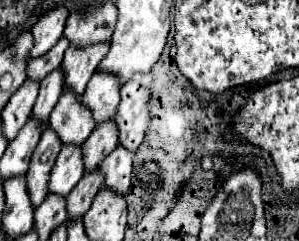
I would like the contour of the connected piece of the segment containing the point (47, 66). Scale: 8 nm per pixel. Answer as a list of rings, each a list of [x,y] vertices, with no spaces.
[[[65,36],[59,38],[59,42],[47,54],[29,62],[27,76],[35,76],[35,80],[41,80],[43,76],[47,76],[47,72],[53,72],[61,64],[63,54],[65,54],[67,48],[69,48],[69,40]]]

